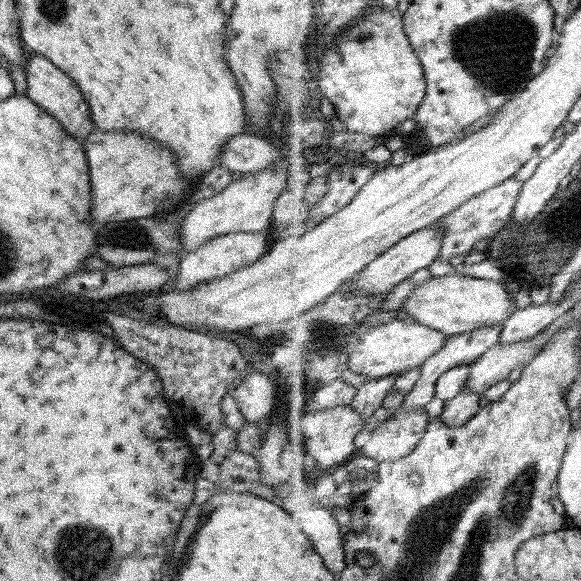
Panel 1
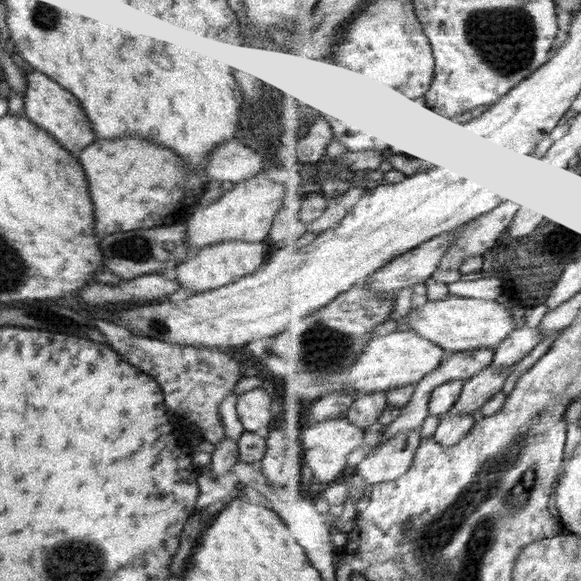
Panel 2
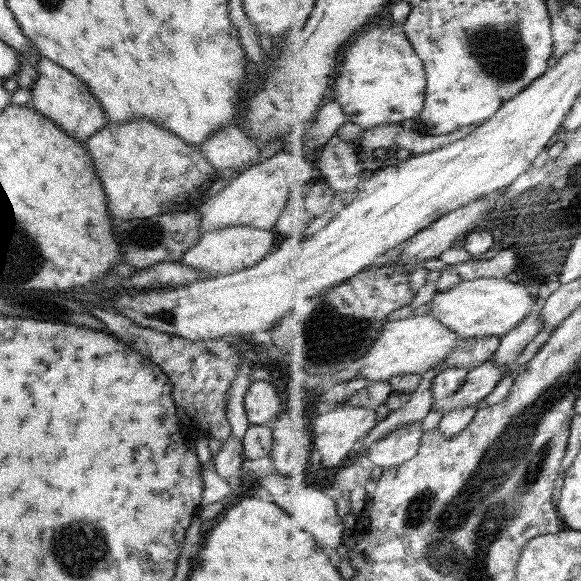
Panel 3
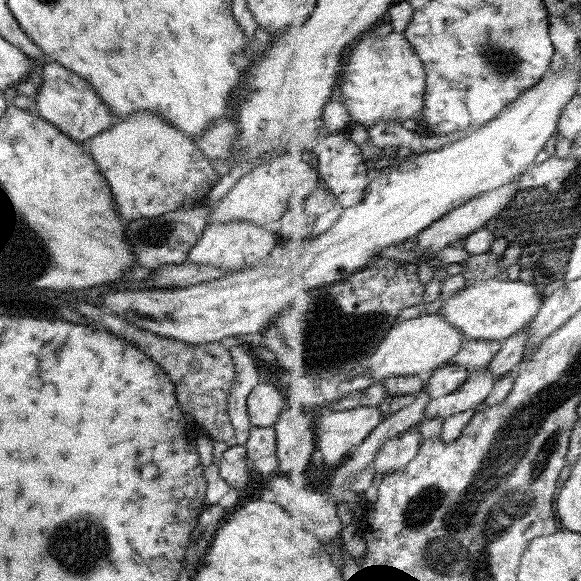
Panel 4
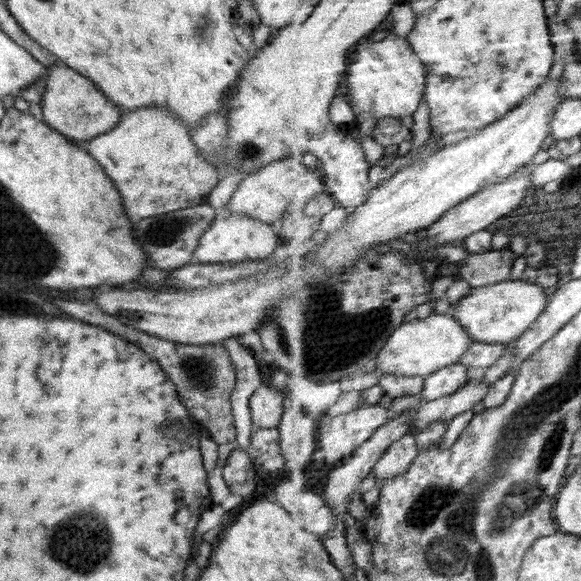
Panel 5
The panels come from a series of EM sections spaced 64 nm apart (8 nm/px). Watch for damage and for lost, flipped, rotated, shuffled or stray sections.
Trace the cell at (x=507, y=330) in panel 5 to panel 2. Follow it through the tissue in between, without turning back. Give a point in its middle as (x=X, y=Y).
(x=459, y=324)

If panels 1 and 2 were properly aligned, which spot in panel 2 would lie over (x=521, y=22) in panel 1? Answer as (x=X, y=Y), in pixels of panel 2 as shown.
(x=525, y=12)

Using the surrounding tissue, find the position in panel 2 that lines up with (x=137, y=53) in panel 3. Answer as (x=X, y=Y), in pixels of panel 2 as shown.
(x=133, y=63)

